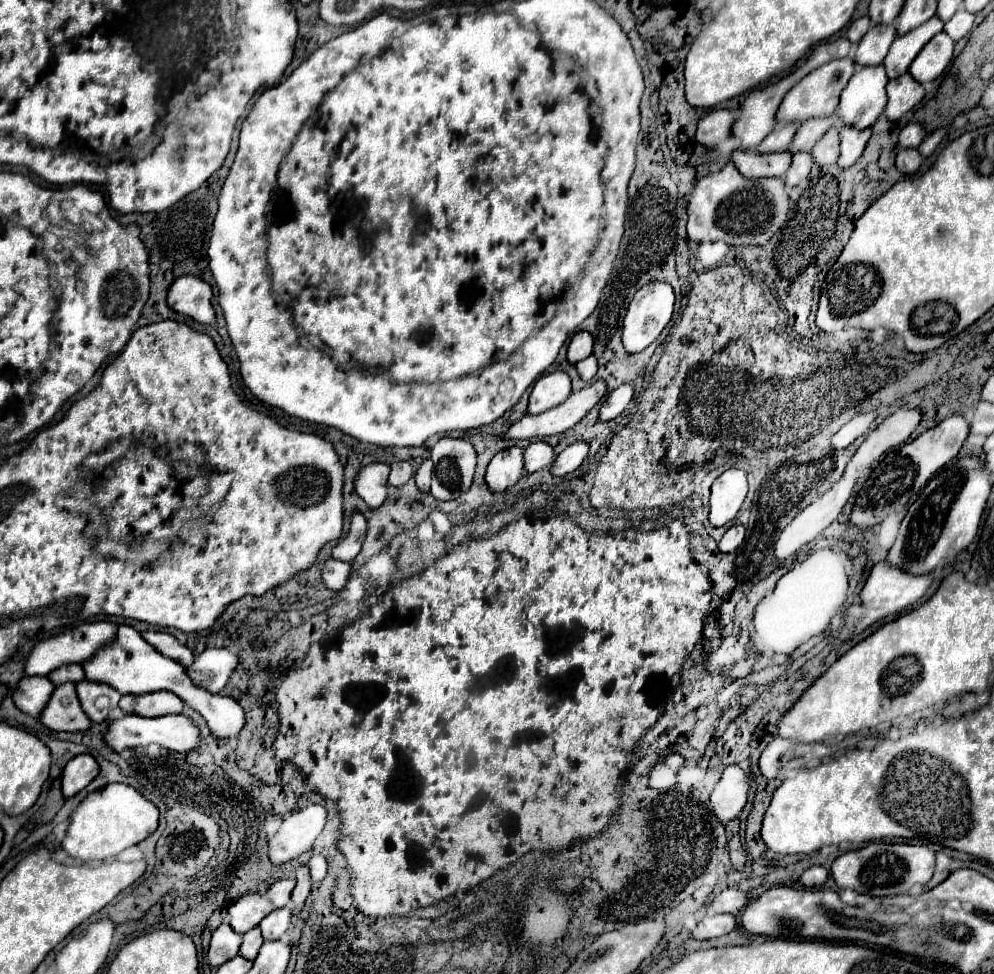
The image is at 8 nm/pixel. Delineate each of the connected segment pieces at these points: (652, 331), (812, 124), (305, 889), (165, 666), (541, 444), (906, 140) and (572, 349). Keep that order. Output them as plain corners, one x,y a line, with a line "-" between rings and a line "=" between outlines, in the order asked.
651,283
635,293
625,321
623,321
623,347
627,353
647,349
667,327
673,315
675,295
667,283
=
831,115
831,117
823,117
823,119
811,119
811,121
805,121
799,125
791,145
787,147
789,153
799,153
799,151
811,151
813,145
817,143
817,139
821,139
821,135
831,127
831,125
837,125
839,119
837,115
=
299,867
295,871
295,879
297,879
297,885
291,893
291,907
293,907
293,921
297,921
297,915
301,913
309,893
311,893
311,877
309,877
309,871
307,867
=
121,625
117,631
117,641
113,645
107,645
105,649
101,649
87,663
83,663
83,669
85,669
85,677
89,681
111,685
121,695
149,695
155,691
175,693
191,709
195,709
197,713
203,715
203,719
207,721
207,725
215,737
237,737
245,725
245,713
235,699
223,697
223,695
213,695
207,689
195,685
189,679
185,667
181,667
173,659
163,657
153,645
149,645
141,637
139,631
135,631
129,625
=
535,441
525,449
525,469
527,473
535,473
553,463
553,447
545,441
=
909,123
899,133
901,147
919,147
923,139
925,139
925,129
919,123
=
577,331
569,343
569,349
567,349
567,361
571,365
579,363
581,359
589,357
593,353
593,337
591,333
587,331

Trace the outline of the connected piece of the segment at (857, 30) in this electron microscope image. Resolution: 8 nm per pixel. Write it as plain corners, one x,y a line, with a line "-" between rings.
867,15
861,17
861,19
857,19
857,21
853,21
853,23
849,25
849,29
847,29
849,41
851,41
851,43
859,43
861,37
869,31
869,27
871,27
871,21
869,21

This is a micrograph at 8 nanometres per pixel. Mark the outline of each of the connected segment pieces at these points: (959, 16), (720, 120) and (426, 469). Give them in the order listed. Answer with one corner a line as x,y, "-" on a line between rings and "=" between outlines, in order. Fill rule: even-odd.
959,9
947,23
945,23
945,33
953,39
953,41
959,41
961,37
965,37
969,33
969,29
973,27
973,21
975,21
975,15
965,11
965,9
=
713,109
705,117
699,119
697,125
697,141
715,147
721,139
731,137
731,125
735,121
735,115
727,109
=
425,461
417,471
415,471
415,483
423,493
429,493
431,487
431,471
433,471
433,463

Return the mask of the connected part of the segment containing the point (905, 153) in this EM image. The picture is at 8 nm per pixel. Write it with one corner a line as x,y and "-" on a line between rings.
901,149
897,153
897,169
903,173
915,173
921,161
923,157
917,153
917,149

